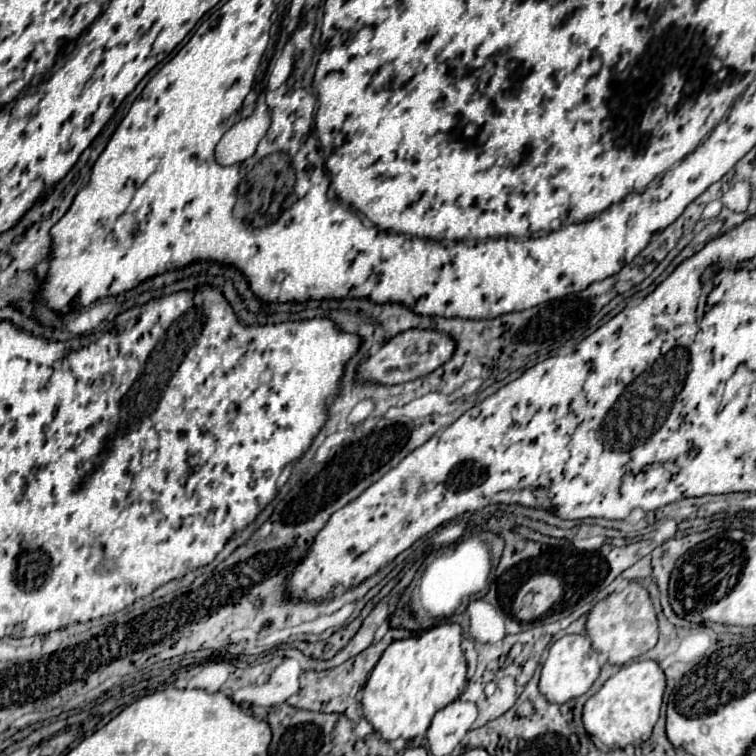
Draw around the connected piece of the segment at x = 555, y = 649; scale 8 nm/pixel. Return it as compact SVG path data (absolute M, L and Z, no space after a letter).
M564 635L550 647L548 659L542 665L540 693L550 703L568 703L570 699L584 695L592 687L592 683L600 675L600 663L600 655L590 647L590 639L586 639L586 635Z

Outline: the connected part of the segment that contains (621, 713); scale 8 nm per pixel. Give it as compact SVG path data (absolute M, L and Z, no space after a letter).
M644 659L624 665L584 705L582 719L592 743L600 751L612 751L612 749L622 749L626 745L638 747L644 741L648 741L660 717L664 689L666 689L666 675L656 661Z

